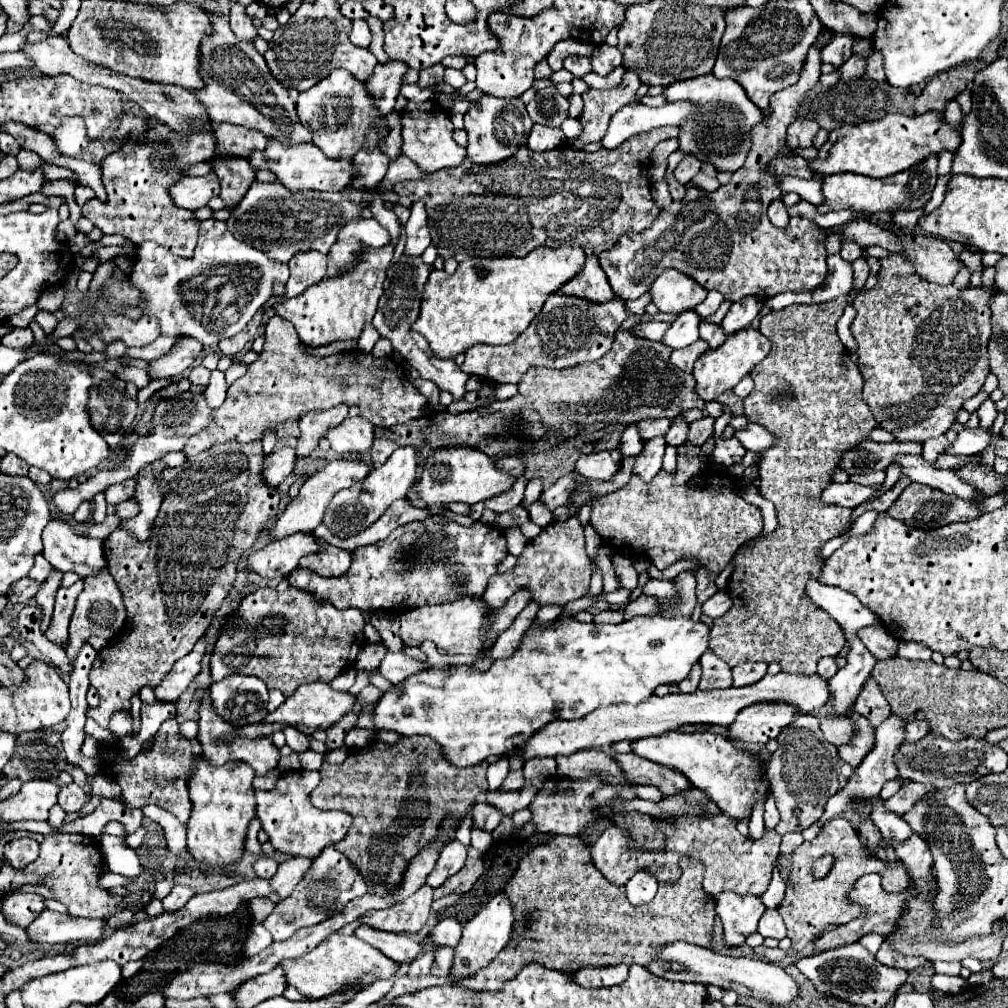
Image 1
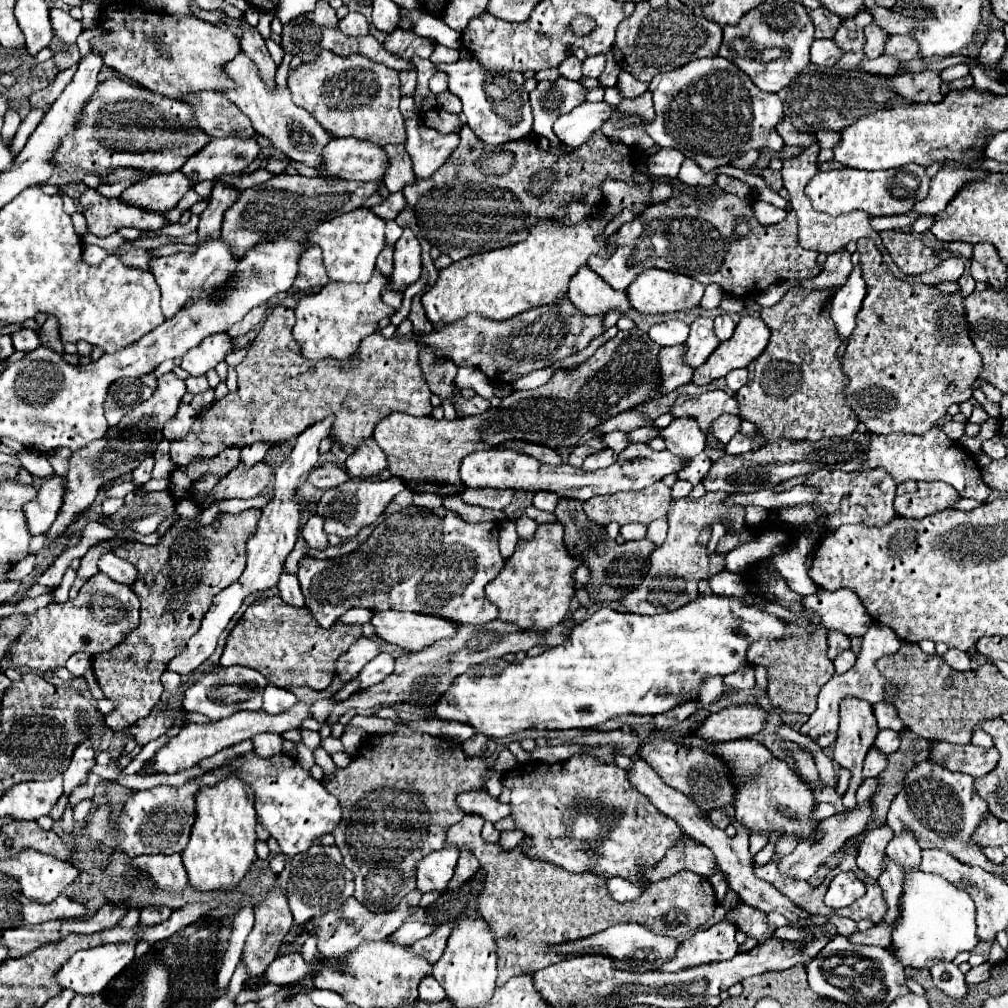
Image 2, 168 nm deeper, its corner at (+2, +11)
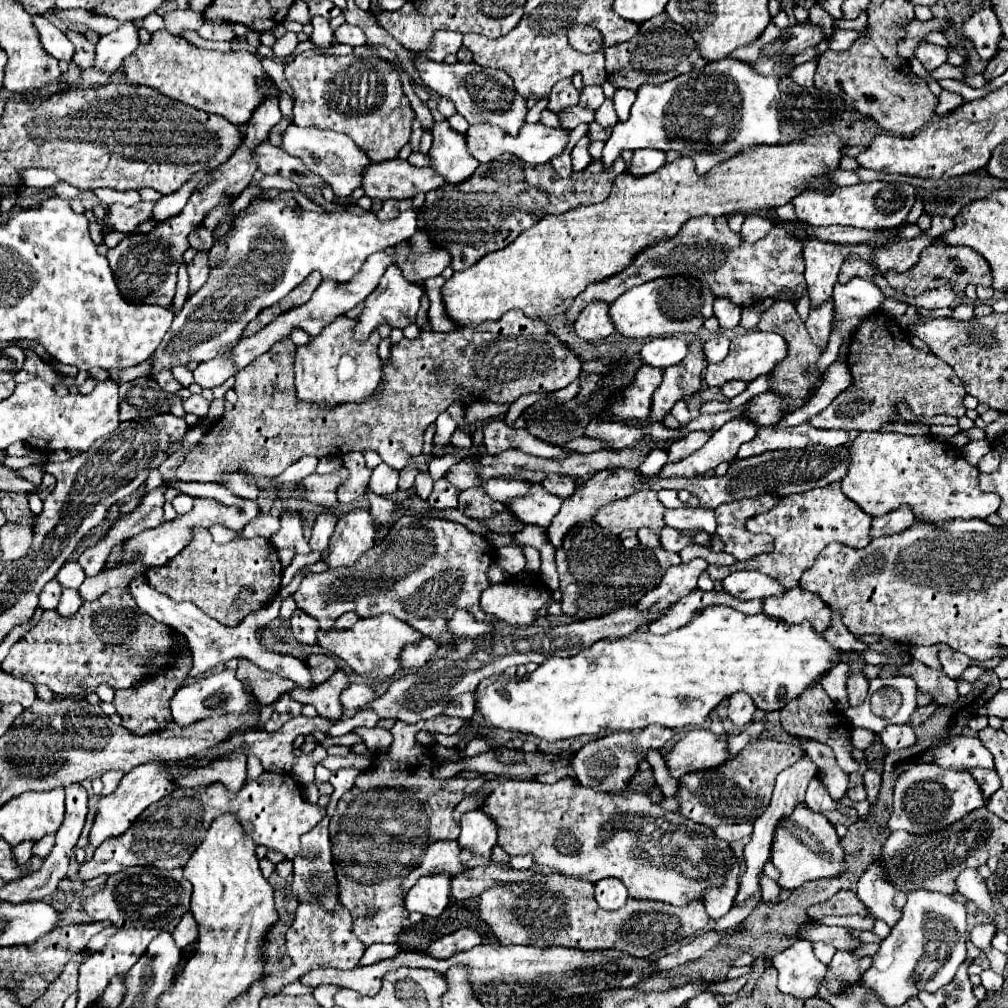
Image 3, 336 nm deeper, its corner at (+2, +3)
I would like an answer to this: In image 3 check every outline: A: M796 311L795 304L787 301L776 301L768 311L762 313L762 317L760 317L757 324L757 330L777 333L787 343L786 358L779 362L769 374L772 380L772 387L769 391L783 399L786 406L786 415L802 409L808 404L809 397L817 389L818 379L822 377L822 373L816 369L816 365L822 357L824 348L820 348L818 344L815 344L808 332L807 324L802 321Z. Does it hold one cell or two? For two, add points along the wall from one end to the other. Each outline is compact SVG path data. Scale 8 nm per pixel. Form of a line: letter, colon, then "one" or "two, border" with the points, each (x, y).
A: one

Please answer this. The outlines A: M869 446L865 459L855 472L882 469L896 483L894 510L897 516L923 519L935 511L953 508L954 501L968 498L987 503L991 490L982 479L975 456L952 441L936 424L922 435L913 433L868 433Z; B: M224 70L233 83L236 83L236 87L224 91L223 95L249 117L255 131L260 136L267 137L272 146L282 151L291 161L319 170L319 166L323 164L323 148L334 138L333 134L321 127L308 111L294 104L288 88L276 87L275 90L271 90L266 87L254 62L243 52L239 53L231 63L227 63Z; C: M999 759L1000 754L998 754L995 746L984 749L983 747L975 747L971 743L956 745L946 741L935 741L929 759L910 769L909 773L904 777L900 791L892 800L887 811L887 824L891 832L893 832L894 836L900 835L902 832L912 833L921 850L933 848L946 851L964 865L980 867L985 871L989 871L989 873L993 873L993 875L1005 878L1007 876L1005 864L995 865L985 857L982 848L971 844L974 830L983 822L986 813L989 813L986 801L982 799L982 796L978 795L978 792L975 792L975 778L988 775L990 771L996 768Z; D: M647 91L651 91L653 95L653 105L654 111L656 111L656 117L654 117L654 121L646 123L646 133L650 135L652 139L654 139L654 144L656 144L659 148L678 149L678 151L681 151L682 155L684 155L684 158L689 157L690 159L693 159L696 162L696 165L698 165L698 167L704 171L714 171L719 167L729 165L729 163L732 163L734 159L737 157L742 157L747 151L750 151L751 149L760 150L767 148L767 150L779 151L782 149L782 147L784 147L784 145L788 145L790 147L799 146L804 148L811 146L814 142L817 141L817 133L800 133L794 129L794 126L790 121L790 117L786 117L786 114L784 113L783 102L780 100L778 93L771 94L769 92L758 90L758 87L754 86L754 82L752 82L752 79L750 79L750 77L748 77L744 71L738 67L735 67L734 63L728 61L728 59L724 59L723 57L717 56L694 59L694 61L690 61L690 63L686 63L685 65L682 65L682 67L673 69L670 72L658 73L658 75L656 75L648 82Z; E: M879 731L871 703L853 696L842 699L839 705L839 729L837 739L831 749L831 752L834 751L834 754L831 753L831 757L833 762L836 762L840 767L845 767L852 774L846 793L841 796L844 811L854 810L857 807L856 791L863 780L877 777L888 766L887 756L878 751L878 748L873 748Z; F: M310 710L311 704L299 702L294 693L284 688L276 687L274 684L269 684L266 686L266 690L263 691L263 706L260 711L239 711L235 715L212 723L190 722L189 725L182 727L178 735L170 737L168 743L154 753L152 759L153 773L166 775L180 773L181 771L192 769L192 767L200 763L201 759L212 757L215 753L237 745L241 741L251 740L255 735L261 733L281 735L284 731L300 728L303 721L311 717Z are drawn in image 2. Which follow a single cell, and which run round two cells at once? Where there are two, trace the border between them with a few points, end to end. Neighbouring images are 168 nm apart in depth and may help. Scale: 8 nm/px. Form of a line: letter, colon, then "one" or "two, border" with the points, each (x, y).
A: two, border (896, 485), (905, 480), (941, 480), (949, 484), (959, 497)
B: one
C: two, border (929, 757), (933, 762), (937, 762), (945, 768), (952, 771), (965, 772), (974, 778)
D: two, border (785, 114), (775, 127), (785, 144)
E: two, border (872, 748), (867, 752), (863, 760), (861, 768), (863, 779)
F: two, border (298, 702), (296, 701), (285, 710), (277, 713), (269, 713), (262, 710)

